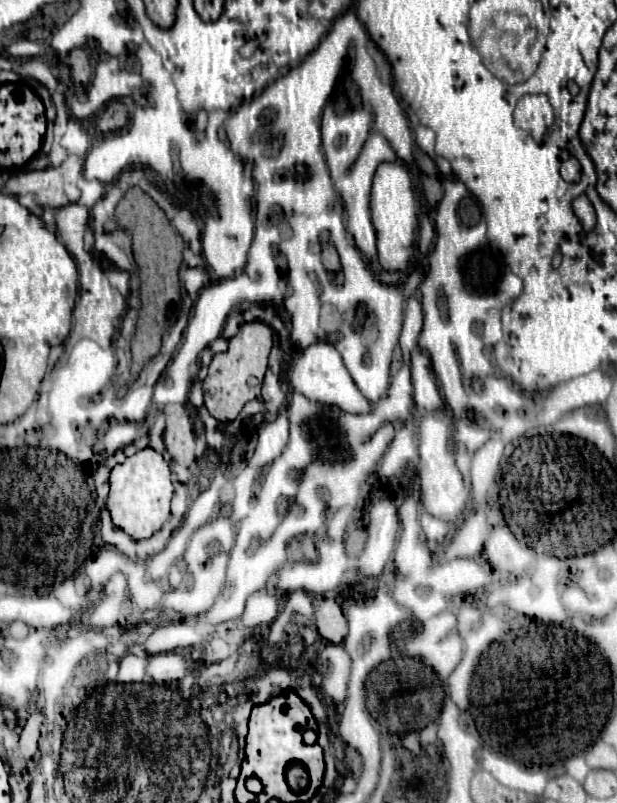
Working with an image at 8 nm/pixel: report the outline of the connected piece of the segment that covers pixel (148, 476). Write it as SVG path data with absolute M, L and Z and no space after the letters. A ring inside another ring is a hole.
M143 449L125 459L125 463L115 465L109 479L109 499L107 509L115 527L125 531L131 539L147 539L161 531L163 523L169 517L169 503L173 495L169 463L161 453L153 449Z

